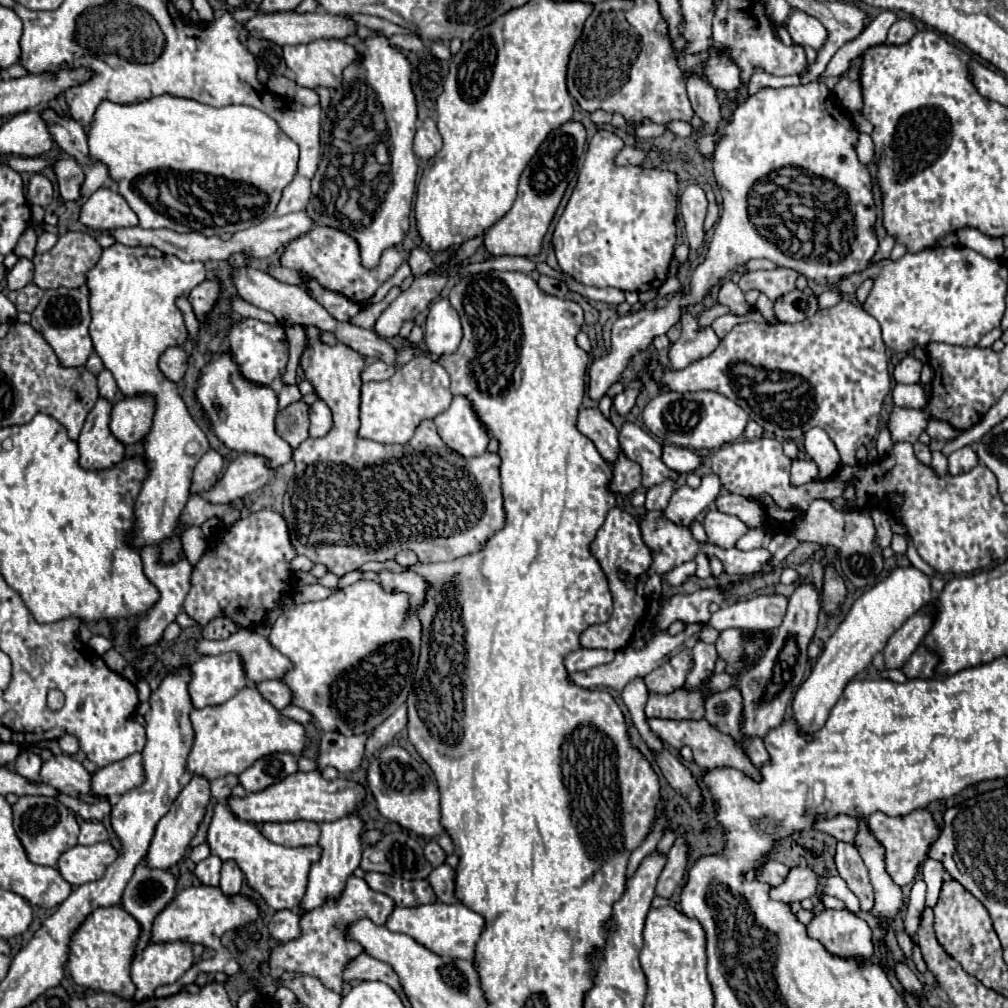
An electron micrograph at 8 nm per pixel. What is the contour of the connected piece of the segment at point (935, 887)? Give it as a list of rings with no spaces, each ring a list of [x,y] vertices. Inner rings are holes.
[[[928,858],[922,866],[922,878],[924,882],[928,884],[928,894],[926,894],[926,904],[932,908],[938,900],[938,894],[940,894],[940,886],[944,882],[944,866],[940,866],[938,860],[932,860]]]

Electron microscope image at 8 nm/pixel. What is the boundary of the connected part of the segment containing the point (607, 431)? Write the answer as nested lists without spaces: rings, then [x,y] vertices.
[[[582,408],[578,416],[578,430],[588,436],[598,448],[600,456],[610,464],[618,458],[618,430],[616,426],[598,410],[598,408]]]

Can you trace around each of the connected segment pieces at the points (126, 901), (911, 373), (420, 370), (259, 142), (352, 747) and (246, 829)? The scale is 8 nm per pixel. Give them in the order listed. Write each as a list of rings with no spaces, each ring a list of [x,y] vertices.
[[[146,858],[136,866],[122,896],[123,909],[132,914],[140,926],[140,942],[148,944],[152,938],[152,922],[178,892],[178,880],[170,870],[150,870]]]
[[[908,354],[902,362],[896,364],[894,380],[900,384],[916,384],[920,382],[920,370],[922,370],[922,362],[914,354]]]
[[[414,358],[388,380],[362,384],[360,438],[380,444],[406,444],[422,420],[434,420],[452,402],[450,378],[446,370],[430,358]]]
[[[172,94],[132,104],[104,100],[96,108],[86,134],[88,156],[108,168],[116,190],[136,212],[142,228],[170,228],[176,232],[220,236],[256,226],[256,222],[274,214],[280,194],[292,182],[298,164],[296,142],[280,132],[278,124],[262,110],[252,106],[214,108]]]
[[[324,734],[320,742],[320,754],[316,758],[320,770],[326,766],[334,766],[340,774],[348,774],[356,770],[364,756],[364,742],[370,734],[354,734],[354,736],[342,736],[342,734]]]
[[[218,804],[214,808],[214,818],[208,830],[208,844],[212,854],[220,856],[222,860],[236,860],[240,870],[244,872],[248,884],[264,898],[264,902],[272,910],[282,908],[294,908],[300,904],[304,892],[306,892],[306,876],[310,872],[310,864],[320,860],[320,846],[300,846],[300,848],[286,848],[280,844],[274,844],[262,836],[262,832],[240,818],[234,818],[234,814]]]

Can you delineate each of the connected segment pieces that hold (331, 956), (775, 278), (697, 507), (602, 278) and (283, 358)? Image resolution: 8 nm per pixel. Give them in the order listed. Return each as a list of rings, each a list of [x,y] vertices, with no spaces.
[[[350,876],[346,882],[346,888],[342,892],[342,896],[336,902],[326,902],[320,908],[306,912],[300,918],[300,938],[294,938],[292,942],[284,942],[278,944],[272,952],[270,952],[270,976],[274,980],[280,980],[284,972],[298,972],[298,974],[310,974],[314,978],[318,978],[328,990],[342,994],[344,990],[344,968],[348,966],[348,962],[352,962],[360,952],[362,946],[346,936],[346,928],[362,918],[372,920],[378,926],[386,926],[388,914],[392,914],[392,910],[396,908],[394,900],[388,898],[382,892],[372,890],[364,878],[358,876]]]
[[[778,268],[778,270],[758,270],[758,272],[750,272],[748,276],[740,278],[740,288],[744,292],[756,288],[760,292],[764,292],[770,300],[776,300],[788,292],[794,290],[794,282],[798,278],[798,272],[790,270],[790,268]]]
[[[708,474],[702,478],[700,488],[692,490],[688,486],[680,486],[664,510],[664,516],[682,526],[690,526],[690,522],[704,510],[708,508],[720,492],[720,478],[716,474]]]
[[[596,134],[590,140],[578,182],[554,228],[552,244],[562,272],[572,276],[576,282],[596,288],[612,286],[624,292],[646,292],[660,288],[668,278],[668,266],[676,244],[674,220],[678,206],[678,180],[668,170],[614,164],[614,156],[620,150],[618,142],[620,138],[614,134]]]
[[[246,318],[230,328],[228,340],[232,340],[232,358],[238,362],[244,378],[268,386],[276,376],[284,374],[288,362],[288,340],[282,324],[264,324],[260,320]]]

